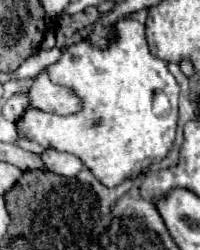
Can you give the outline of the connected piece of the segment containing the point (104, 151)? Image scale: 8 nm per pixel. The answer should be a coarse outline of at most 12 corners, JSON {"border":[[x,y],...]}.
{"border":[[142,23],[48,67],[82,111],[28,107],[20,137],[106,187],[172,147],[180,87]]}

